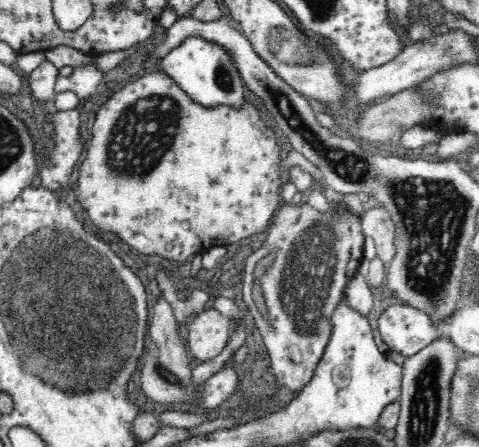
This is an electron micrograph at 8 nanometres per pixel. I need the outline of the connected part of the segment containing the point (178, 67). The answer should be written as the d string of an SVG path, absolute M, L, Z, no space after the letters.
M191 33L180 44L170 49L160 61L161 71L171 76L181 89L200 104L242 104L244 84L232 52L224 44L209 40L201 33Z

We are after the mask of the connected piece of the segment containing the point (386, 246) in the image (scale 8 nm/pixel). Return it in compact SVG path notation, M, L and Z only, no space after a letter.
M370 208L360 217L364 236L374 239L377 257L384 263L394 256L395 225L384 208Z

